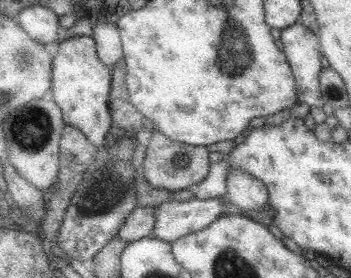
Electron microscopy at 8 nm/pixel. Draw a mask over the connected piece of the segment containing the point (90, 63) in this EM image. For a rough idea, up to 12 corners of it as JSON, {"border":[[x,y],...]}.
{"border":[[93,37],[59,45],[51,98],[97,148],[112,130],[112,68]]}

